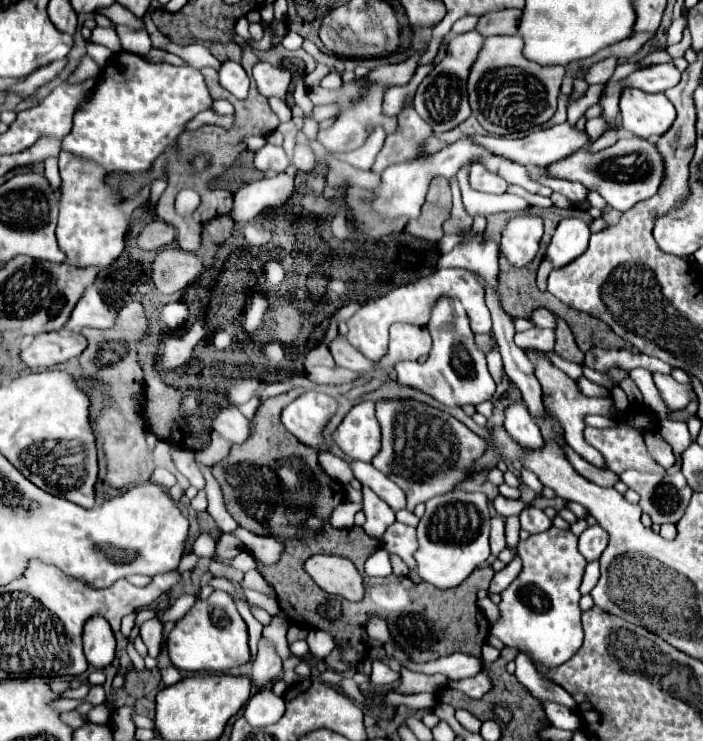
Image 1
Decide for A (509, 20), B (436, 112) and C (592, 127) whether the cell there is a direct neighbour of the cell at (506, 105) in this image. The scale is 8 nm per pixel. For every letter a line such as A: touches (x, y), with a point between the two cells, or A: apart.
A: touches (500, 35)
B: touches (467, 78)
C: apart

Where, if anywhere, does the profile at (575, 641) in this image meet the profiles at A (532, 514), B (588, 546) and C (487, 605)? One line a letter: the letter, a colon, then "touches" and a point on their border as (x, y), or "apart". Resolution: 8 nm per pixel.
A: touches (541, 532)
B: touches (580, 551)
C: touches (498, 615)

